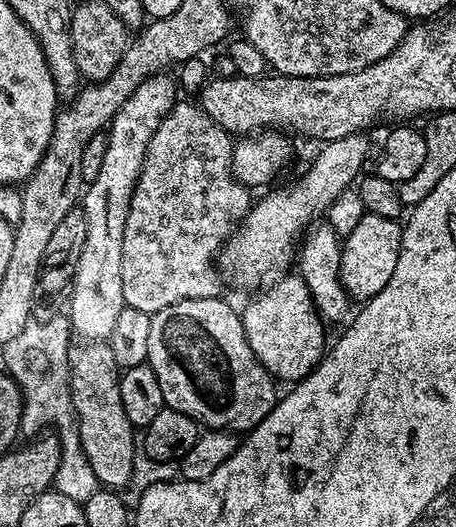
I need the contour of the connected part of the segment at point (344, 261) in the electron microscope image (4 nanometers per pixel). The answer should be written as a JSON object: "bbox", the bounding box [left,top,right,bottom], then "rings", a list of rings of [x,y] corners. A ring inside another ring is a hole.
{"bbox":[341,213,402,300],"rings":[[[365,213],[363,220],[359,220],[359,225],[345,237],[341,248],[341,283],[350,299],[368,300],[379,296],[379,292],[383,292],[383,288],[387,288],[387,280],[391,280],[391,276],[395,272],[395,263],[399,261],[402,229],[402,223],[398,219]]]}

